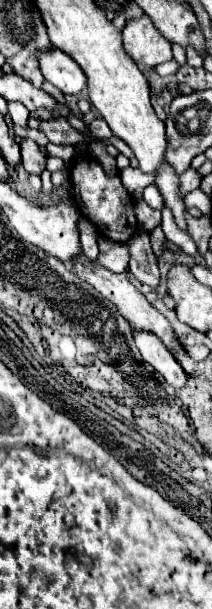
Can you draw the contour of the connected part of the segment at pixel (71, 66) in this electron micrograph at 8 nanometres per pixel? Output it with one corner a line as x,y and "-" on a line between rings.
50,48
36,52
42,76
54,84
62,94
78,94
86,86
86,74
82,68
62,50

